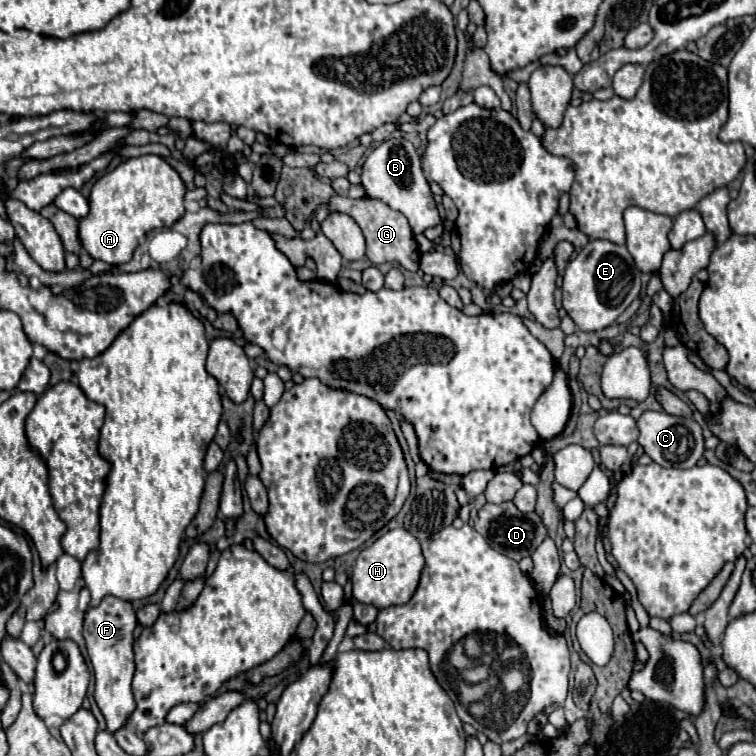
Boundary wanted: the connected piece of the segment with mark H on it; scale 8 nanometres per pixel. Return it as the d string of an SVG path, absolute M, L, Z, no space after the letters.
M404 528L388 530L372 546L364 548L358 554L350 576L352 594L358 602L376 606L378 610L396 604L406 604L418 588L422 568L424 568L424 558L420 552L420 542Z

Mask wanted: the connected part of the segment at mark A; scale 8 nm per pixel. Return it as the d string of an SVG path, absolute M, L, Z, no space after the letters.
M146 154L122 162L116 170L104 174L92 188L90 214L80 220L82 248L106 264L124 264L132 258L144 232L170 228L184 216L186 184L180 174L156 154Z

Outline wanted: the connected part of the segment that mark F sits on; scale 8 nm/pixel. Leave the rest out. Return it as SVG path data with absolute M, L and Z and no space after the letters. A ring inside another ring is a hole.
M106 596L96 608L88 608L84 616L84 640L96 678L94 700L106 718L110 734L126 726L126 720L132 716L132 710L136 708L132 696L134 628L136 628L136 614L132 610L132 604L114 596Z

